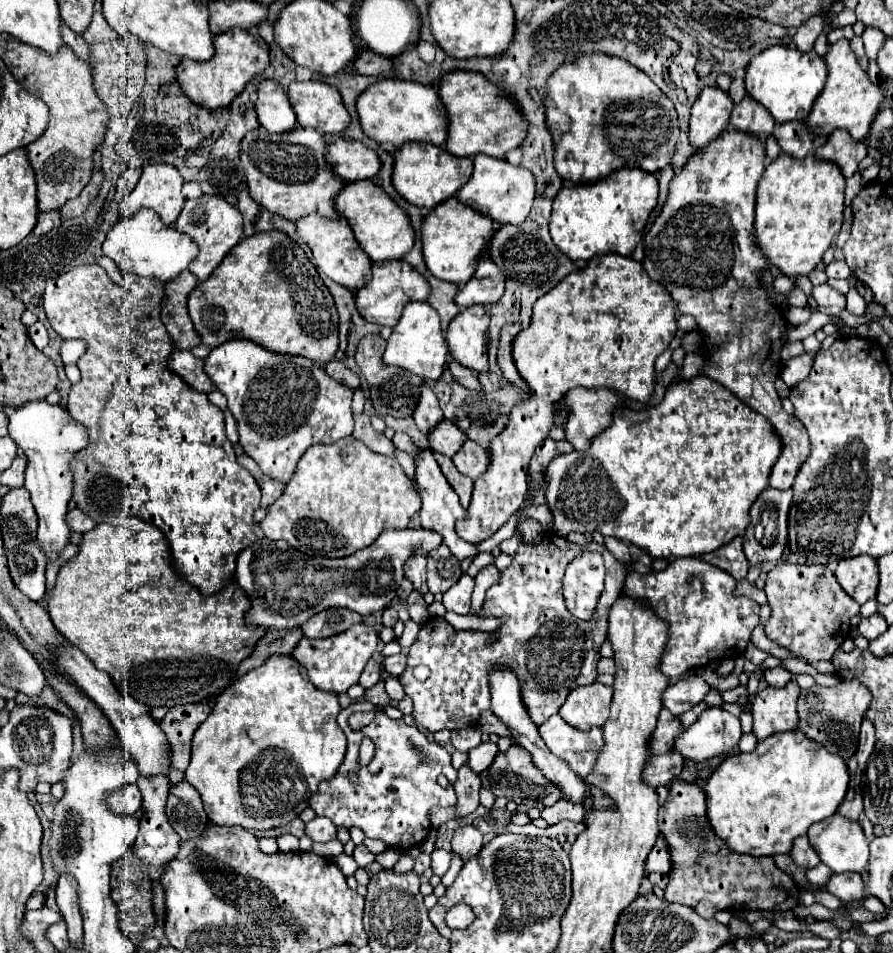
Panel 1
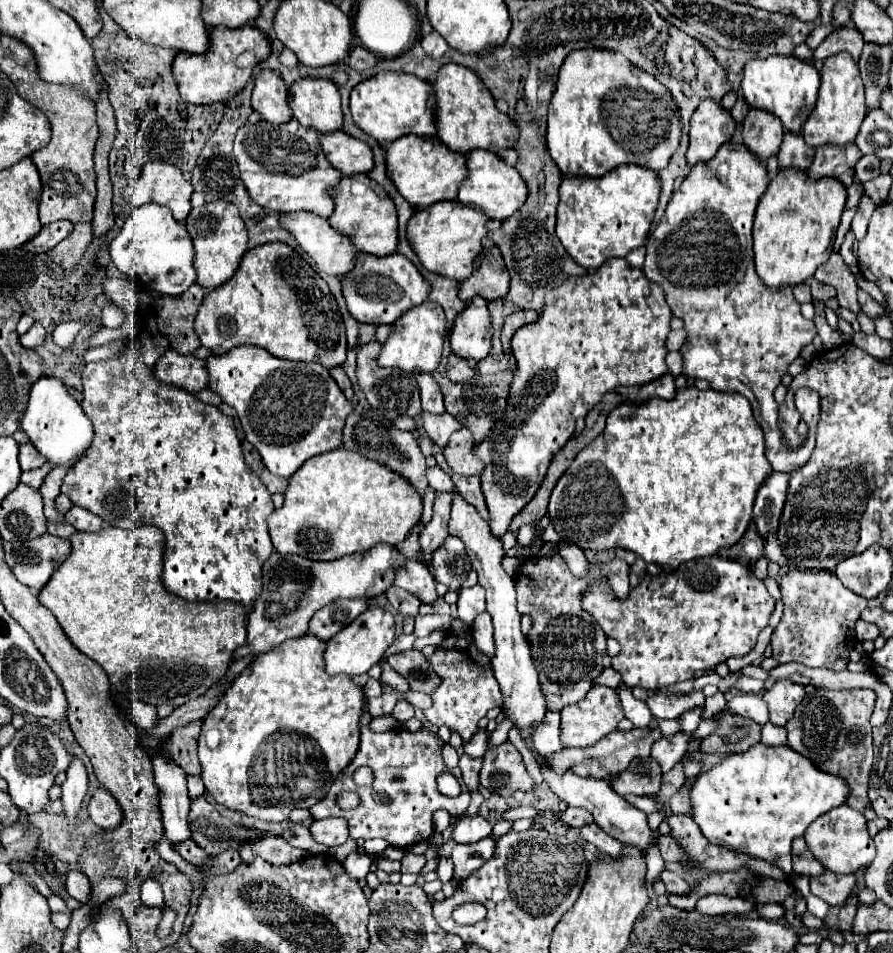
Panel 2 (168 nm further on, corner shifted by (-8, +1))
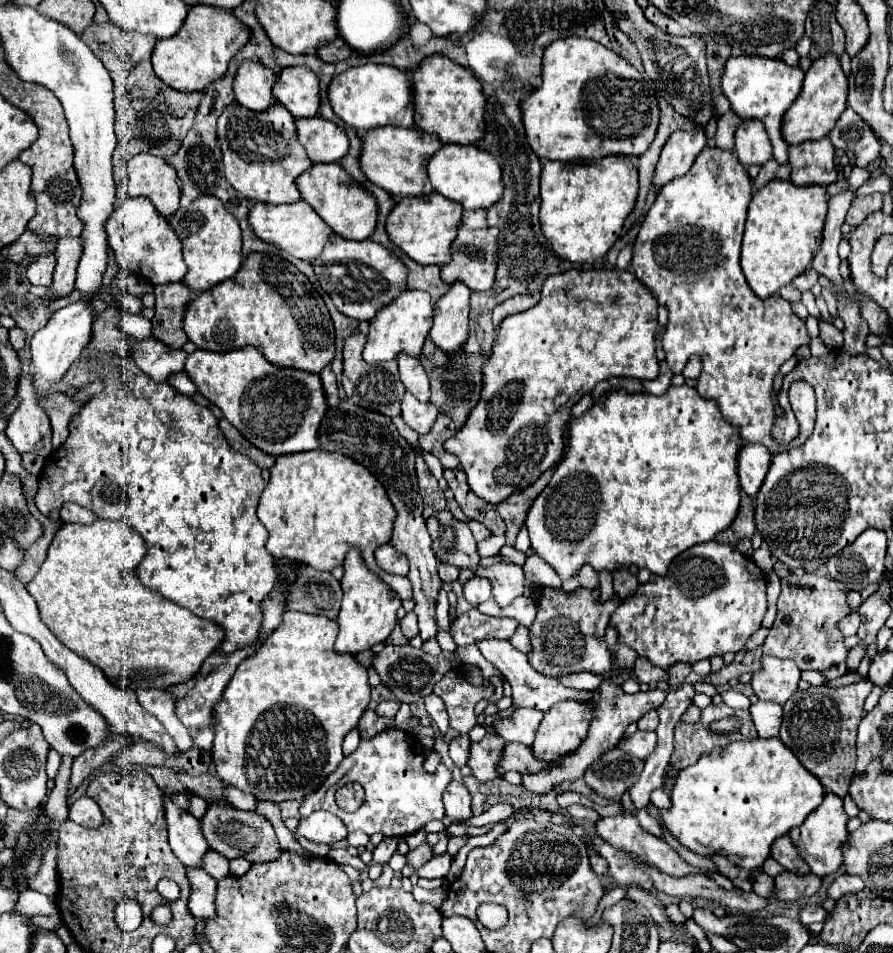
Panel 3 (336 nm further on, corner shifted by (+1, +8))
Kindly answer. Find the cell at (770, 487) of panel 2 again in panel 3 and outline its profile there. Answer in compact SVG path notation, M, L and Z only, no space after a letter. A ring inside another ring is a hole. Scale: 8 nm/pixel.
M745 443L739 449L737 455L739 485L747 495L757 497L757 491L769 471L769 463L771 463L771 453L761 443Z

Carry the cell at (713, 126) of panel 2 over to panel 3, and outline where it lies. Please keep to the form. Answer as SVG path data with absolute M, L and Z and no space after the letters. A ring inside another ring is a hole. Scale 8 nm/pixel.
M693 127L689 131L671 133L657 161L653 185L661 189L665 183L673 181L675 177L685 175L703 147L705 147L705 131L697 131Z

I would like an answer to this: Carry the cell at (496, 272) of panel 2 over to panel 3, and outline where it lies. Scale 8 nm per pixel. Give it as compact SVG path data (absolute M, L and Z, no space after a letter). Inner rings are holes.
M465 223L459 225L459 233L451 245L453 259L441 267L441 279L445 283L463 281L471 291L487 291L495 283L495 269L497 269L497 227L487 229L469 229Z

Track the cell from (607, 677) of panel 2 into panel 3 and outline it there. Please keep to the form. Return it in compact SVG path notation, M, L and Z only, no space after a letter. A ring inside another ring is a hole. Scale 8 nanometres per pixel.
M587 671L583 673L573 673L573 675L561 675L557 677L565 687L573 689L587 689L587 691L597 691L597 683L601 683L599 675L589 675Z

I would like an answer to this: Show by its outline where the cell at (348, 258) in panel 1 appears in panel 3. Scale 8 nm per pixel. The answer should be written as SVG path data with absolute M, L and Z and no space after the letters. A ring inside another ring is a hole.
M255 203L249 209L249 223L253 233L265 241L271 243L289 255L305 261L313 261L317 255L321 255L325 243L329 241L329 235L333 233L325 221L319 219L319 215L305 203L285 203L285 205L273 205L273 203Z

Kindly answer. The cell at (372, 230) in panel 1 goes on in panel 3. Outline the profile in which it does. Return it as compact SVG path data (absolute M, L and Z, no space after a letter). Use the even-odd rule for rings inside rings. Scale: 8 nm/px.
M325 163L325 165L311 165L305 173L297 177L297 189L301 199L307 201L315 213L343 239L363 241L369 239L377 225L377 201L359 185L351 183L351 177L339 163Z

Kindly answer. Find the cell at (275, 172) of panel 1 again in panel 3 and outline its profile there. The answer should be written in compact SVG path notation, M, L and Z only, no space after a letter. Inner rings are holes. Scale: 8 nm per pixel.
M231 103L231 105L225 107L225 111L221 113L221 117L217 119L217 137L219 137L221 151L223 151L225 179L227 179L227 181L229 181L229 183L231 183L231 185L233 185L243 197L253 199L253 201L263 201L263 203L293 203L293 201L299 201L299 199L301 199L301 193L299 193L297 187L295 187L295 177L301 175L301 171L307 171L307 167L313 165L313 163L309 163L309 157L305 155L305 149L303 149L301 145L297 145L297 135L295 135L295 131L293 131L293 123L295 123L293 115L289 115L289 111L287 111L285 107L281 107L281 103L275 103L273 107L269 107L267 111L261 111L261 113L257 113L257 111L249 111L249 109L245 109L245 107L241 107L239 103Z

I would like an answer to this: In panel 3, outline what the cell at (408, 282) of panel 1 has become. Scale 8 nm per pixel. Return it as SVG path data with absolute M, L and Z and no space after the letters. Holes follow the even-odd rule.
M331 235L323 253L311 263L315 277L325 293L329 293L333 305L339 313L353 317L357 321L369 321L373 315L397 299L407 289L407 269L391 255L383 245L367 241L349 241L339 235Z

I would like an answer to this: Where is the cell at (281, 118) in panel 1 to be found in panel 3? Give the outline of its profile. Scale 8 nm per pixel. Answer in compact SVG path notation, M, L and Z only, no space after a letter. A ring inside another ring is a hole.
M243 61L237 67L233 79L233 93L239 105L251 111L265 111L275 103L271 87L275 83L275 73L257 61Z

